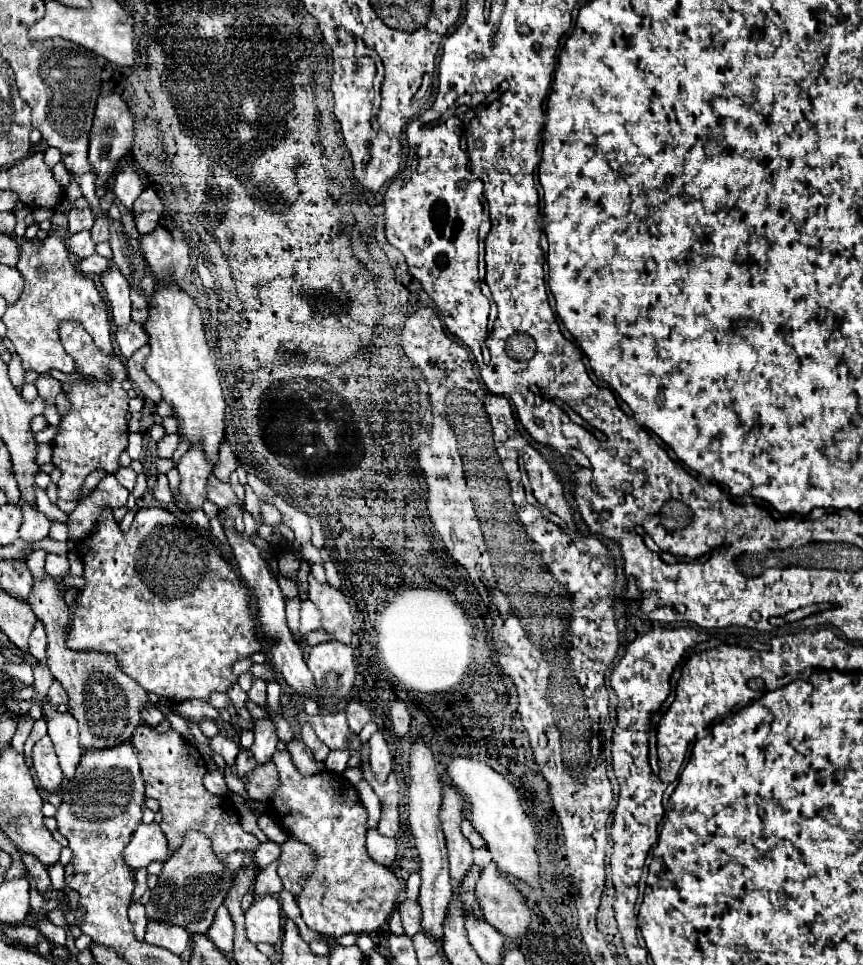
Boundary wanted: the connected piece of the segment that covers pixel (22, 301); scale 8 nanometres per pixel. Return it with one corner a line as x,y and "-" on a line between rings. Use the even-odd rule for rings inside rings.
55,210
51,216
53,230
45,240
27,240
19,238
19,264
17,270
25,278
25,288
19,300
11,306
7,306
7,312
3,314
3,324
7,326
7,338
13,342
17,354
25,358
25,364
43,374
47,370
59,370
63,374
73,374
75,360
67,356
61,340
59,340
59,324
63,320
75,320
83,324
83,328
93,336
93,342
97,344
103,354
113,354
113,342
111,342
111,326
109,326
109,308
105,300
101,298
95,282
73,266
67,246
65,246
65,234
67,234
67,214

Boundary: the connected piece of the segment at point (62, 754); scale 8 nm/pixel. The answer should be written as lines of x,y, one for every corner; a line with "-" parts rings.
51,704
43,706
43,716
47,718
47,730
53,740
53,746
55,746
57,758
59,758
59,766
61,766
65,778
71,780
71,776
75,776
79,760
83,756
83,750
79,746
77,720
69,712
59,714
57,708

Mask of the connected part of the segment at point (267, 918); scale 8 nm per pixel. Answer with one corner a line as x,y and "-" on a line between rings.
275,896
255,898
253,906
245,912
245,928
247,938
255,944
279,944
283,936
281,926
281,904

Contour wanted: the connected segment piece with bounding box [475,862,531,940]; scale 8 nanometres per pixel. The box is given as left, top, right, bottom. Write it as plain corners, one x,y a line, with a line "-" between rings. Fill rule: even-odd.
493,862
481,870
475,896
485,920
499,932
511,940
517,940
525,934
531,922
531,912
525,904
525,898
509,882
509,878
493,866

